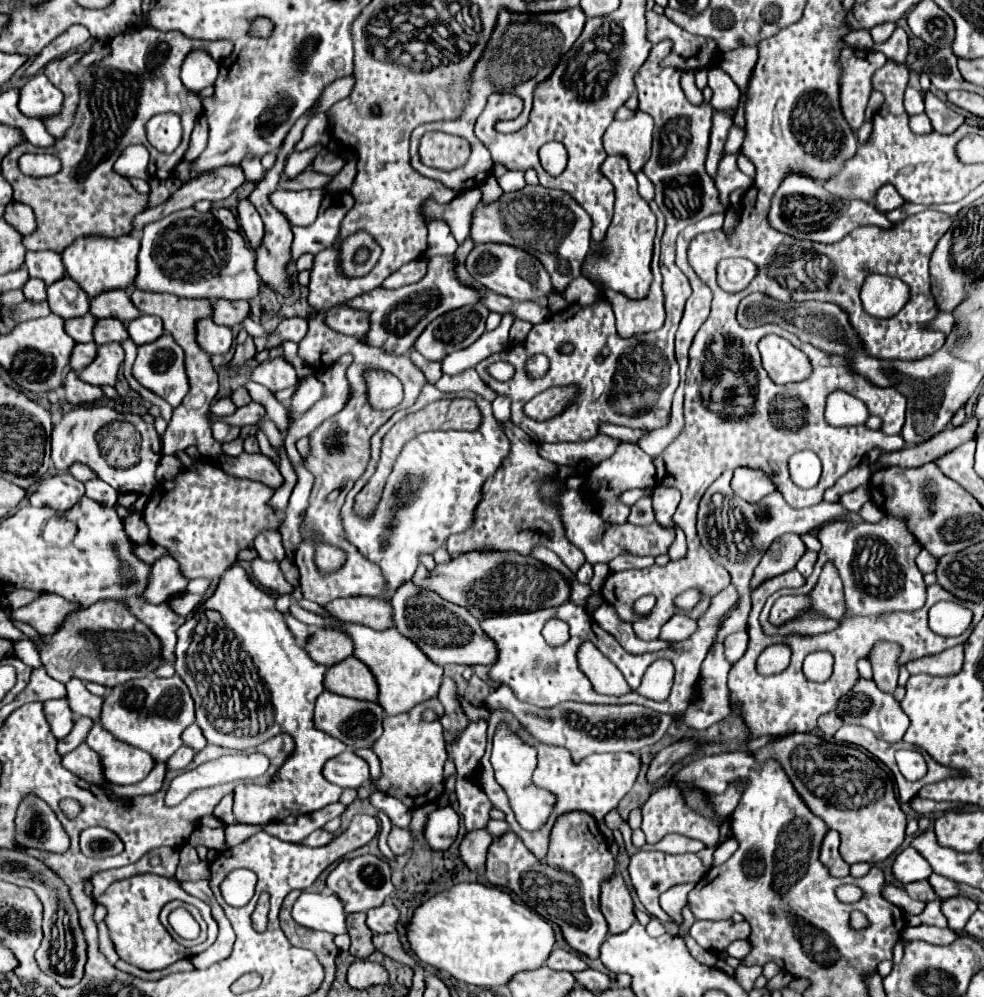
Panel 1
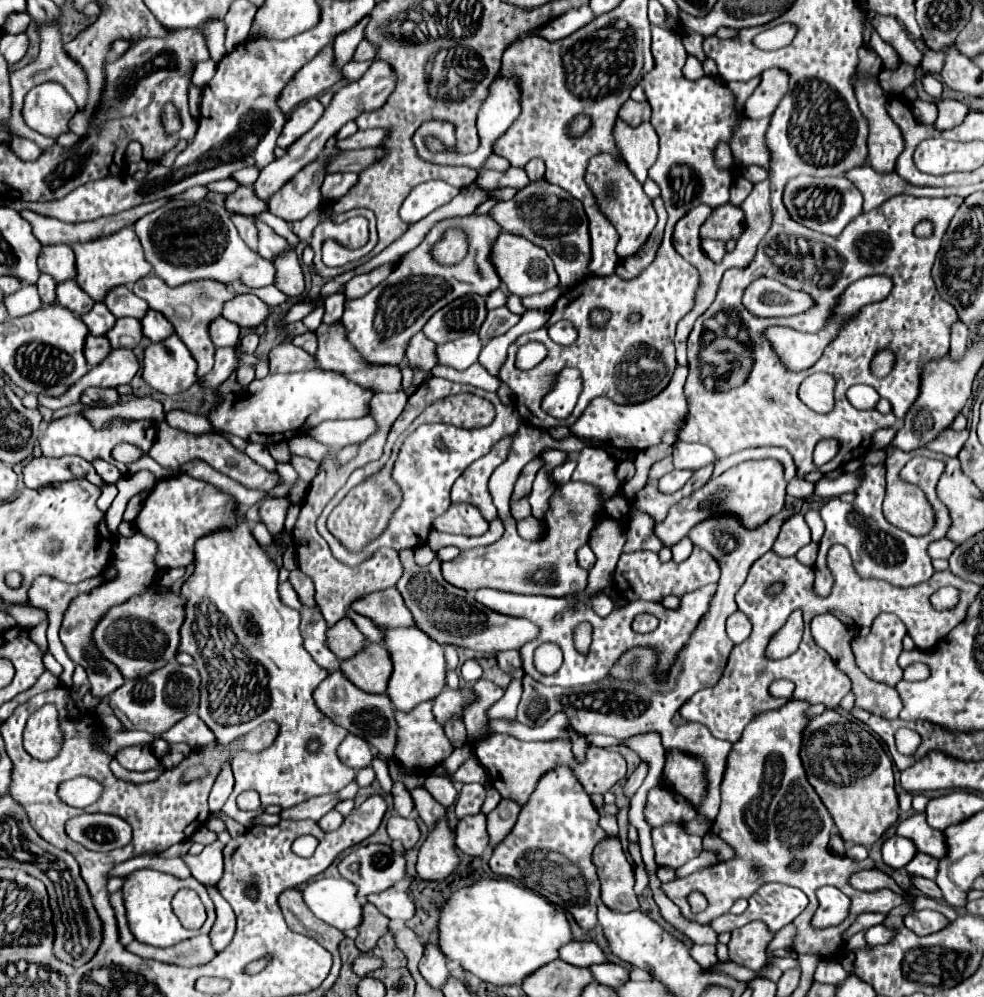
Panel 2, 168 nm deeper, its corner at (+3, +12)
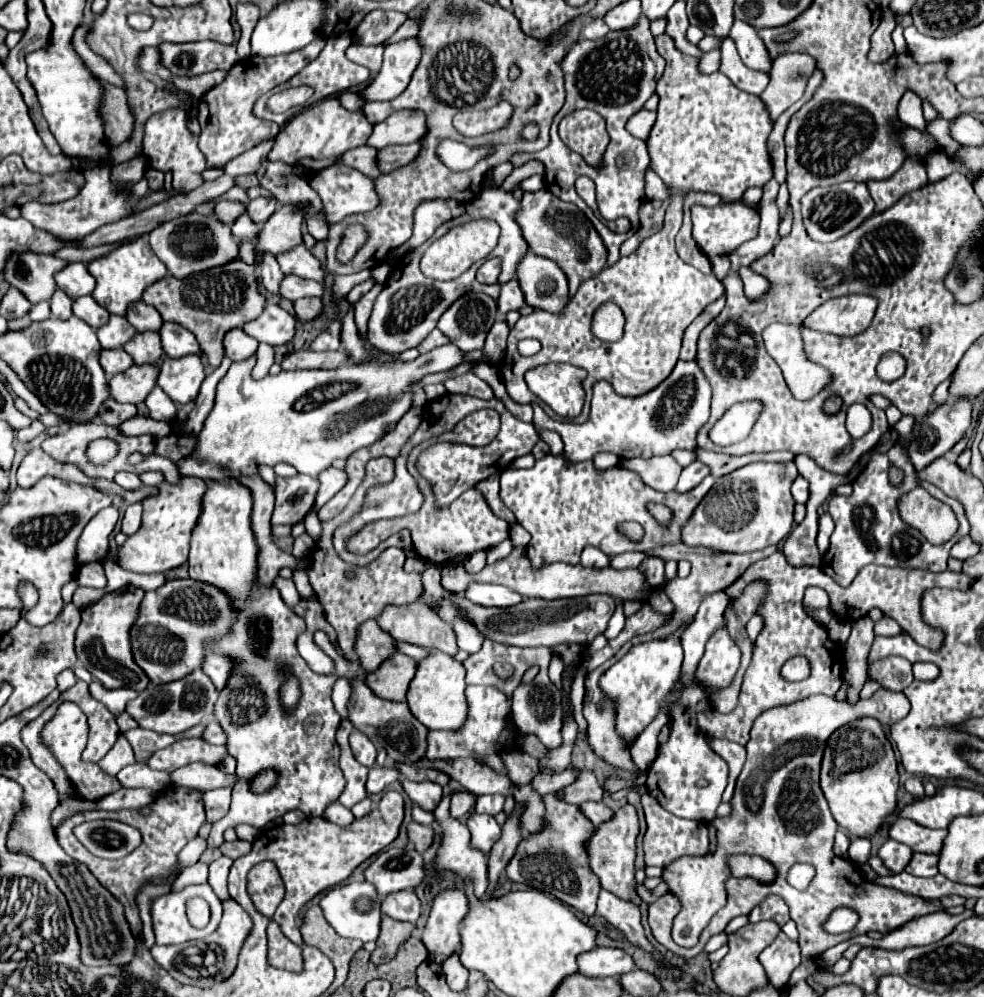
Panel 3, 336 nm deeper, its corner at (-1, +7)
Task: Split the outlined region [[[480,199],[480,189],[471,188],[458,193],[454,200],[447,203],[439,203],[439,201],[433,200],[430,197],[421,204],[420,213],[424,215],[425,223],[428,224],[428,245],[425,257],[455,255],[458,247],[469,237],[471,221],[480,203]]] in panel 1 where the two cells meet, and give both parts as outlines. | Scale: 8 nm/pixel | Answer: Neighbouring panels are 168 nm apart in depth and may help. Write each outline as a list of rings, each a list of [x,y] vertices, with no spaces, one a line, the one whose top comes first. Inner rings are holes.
[[[479,188],[463,190],[454,200],[439,203],[432,197],[421,204],[420,213],[424,215],[425,223],[431,221],[445,222],[452,231],[454,239],[460,244],[469,237],[471,221],[481,199]]]
[[[441,221],[428,223],[428,245],[425,257],[436,255],[455,255],[461,245],[456,239],[448,225]]]

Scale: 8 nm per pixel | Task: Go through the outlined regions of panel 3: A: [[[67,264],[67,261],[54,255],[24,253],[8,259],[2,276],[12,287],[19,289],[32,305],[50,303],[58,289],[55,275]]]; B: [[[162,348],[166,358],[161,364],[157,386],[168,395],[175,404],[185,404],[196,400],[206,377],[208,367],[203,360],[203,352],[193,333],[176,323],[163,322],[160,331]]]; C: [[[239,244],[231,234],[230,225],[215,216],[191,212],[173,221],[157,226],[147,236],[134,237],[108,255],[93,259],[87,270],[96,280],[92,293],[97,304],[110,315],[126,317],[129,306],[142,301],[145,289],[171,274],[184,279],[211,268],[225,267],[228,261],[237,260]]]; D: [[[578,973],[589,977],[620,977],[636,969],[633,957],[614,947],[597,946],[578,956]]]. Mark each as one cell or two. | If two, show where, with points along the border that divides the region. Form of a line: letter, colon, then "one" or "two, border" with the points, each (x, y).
A: one
B: two, border (166, 357), (180, 357), (187, 354), (199, 354), (202, 357)
C: two, border (147, 236), (146, 239), (149, 246), (165, 266), (168, 273)
D: one

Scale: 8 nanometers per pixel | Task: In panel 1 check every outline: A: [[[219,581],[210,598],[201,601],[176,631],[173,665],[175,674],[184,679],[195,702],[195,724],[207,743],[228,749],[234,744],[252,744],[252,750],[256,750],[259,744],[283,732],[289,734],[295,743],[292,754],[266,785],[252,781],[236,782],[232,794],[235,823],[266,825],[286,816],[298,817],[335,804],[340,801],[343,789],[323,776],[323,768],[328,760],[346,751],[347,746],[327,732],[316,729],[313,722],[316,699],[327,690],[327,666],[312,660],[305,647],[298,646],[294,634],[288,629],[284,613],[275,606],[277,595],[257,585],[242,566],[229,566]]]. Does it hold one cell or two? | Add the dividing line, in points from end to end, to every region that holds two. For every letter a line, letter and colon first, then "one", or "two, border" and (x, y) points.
A: one

